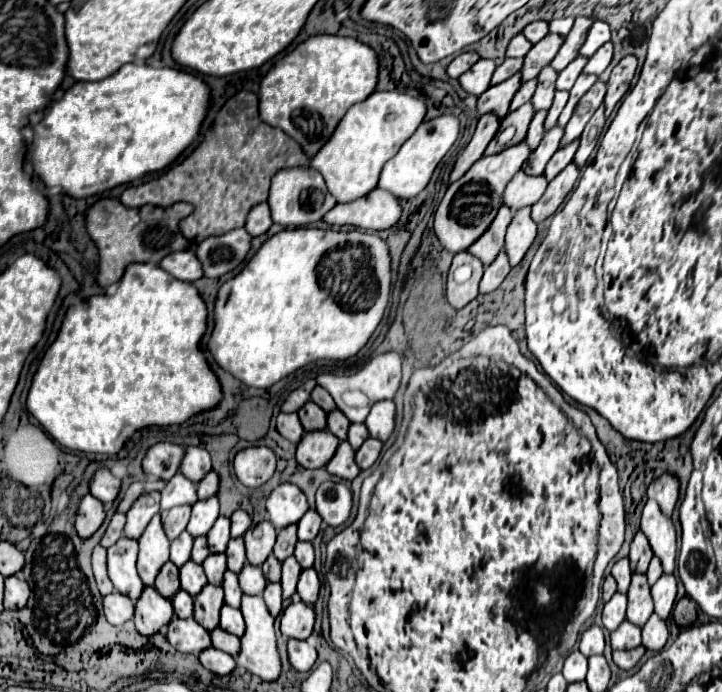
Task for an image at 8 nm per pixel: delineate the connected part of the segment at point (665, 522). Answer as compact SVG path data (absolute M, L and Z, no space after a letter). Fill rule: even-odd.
M648 500L642 512L642 532L646 532L654 556L662 560L664 572L672 574L676 568L676 528L670 516L664 516L656 500Z

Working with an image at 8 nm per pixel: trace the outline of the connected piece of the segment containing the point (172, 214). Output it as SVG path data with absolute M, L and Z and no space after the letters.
M116 198L98 200L88 212L88 234L96 242L100 250L100 266L98 266L98 284L106 290L112 284L118 284L124 276L128 264L134 262L160 262L170 252L186 250L192 242L180 232L180 222L194 212L192 204L178 202L168 208L158 206L142 206L128 208Z

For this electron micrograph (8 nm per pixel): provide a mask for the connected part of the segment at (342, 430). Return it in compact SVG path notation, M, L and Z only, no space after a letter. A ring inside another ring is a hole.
M334 410L328 414L328 430L338 438L338 440L346 440L346 434L348 434L348 418L340 412L340 410Z

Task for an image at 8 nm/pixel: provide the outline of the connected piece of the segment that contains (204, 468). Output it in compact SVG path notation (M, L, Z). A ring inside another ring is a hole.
M188 446L186 448L186 458L182 460L182 474L192 480L194 484L198 484L208 472L212 470L210 464L210 454L204 448L196 448L196 446Z

